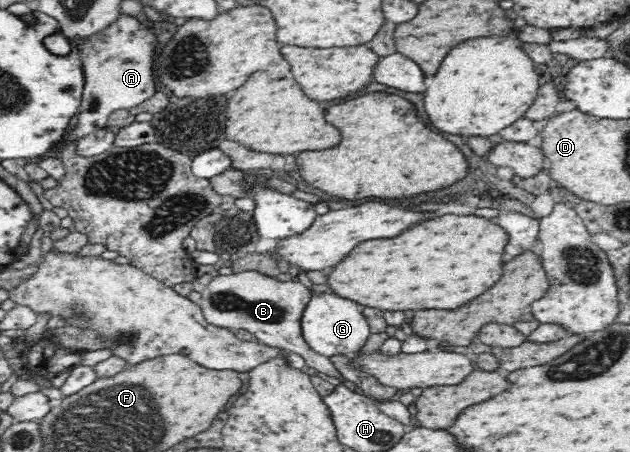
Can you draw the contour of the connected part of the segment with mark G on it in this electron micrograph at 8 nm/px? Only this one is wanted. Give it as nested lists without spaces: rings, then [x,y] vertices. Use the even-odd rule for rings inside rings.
[[[312,294],[312,299],[310,299],[301,319],[301,330],[307,345],[316,353],[325,355],[327,358],[360,352],[371,334],[369,323],[363,314],[364,309],[364,306],[348,299],[341,299],[336,295]]]

